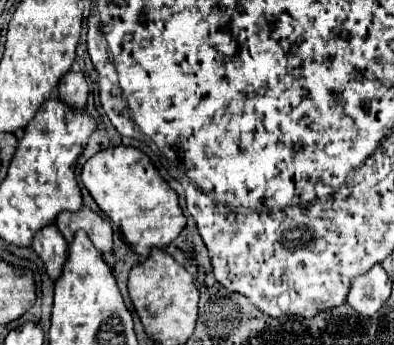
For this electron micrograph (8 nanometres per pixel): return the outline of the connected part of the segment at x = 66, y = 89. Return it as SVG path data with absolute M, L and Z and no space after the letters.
M66 73L58 85L58 99L70 105L74 111L82 111L88 99L88 83L82 73Z

